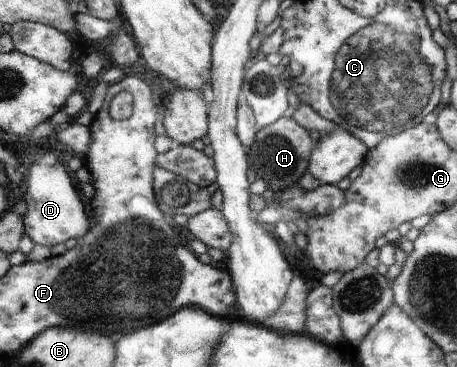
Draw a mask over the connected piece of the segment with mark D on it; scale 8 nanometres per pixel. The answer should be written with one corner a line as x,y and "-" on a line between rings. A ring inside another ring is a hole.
52,150
46,151
37,162
32,163
25,171
27,193
25,202
27,213
23,218
25,235
36,245
54,247
58,243
76,240
90,230
88,215
84,213
84,203
66,171
66,167
56,159

